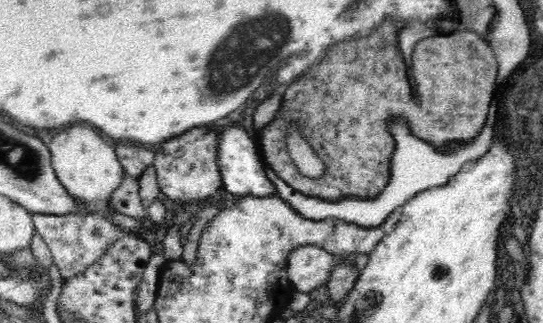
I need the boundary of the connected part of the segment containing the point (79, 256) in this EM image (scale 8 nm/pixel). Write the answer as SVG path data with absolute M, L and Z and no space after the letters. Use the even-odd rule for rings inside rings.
M109 207L101 209L96 214L38 214L33 213L35 230L47 244L53 262L58 266L61 277L72 278L80 274L86 267L92 266L104 251L120 238L128 238L127 232L123 232L119 226L113 225L111 216L118 213Z

